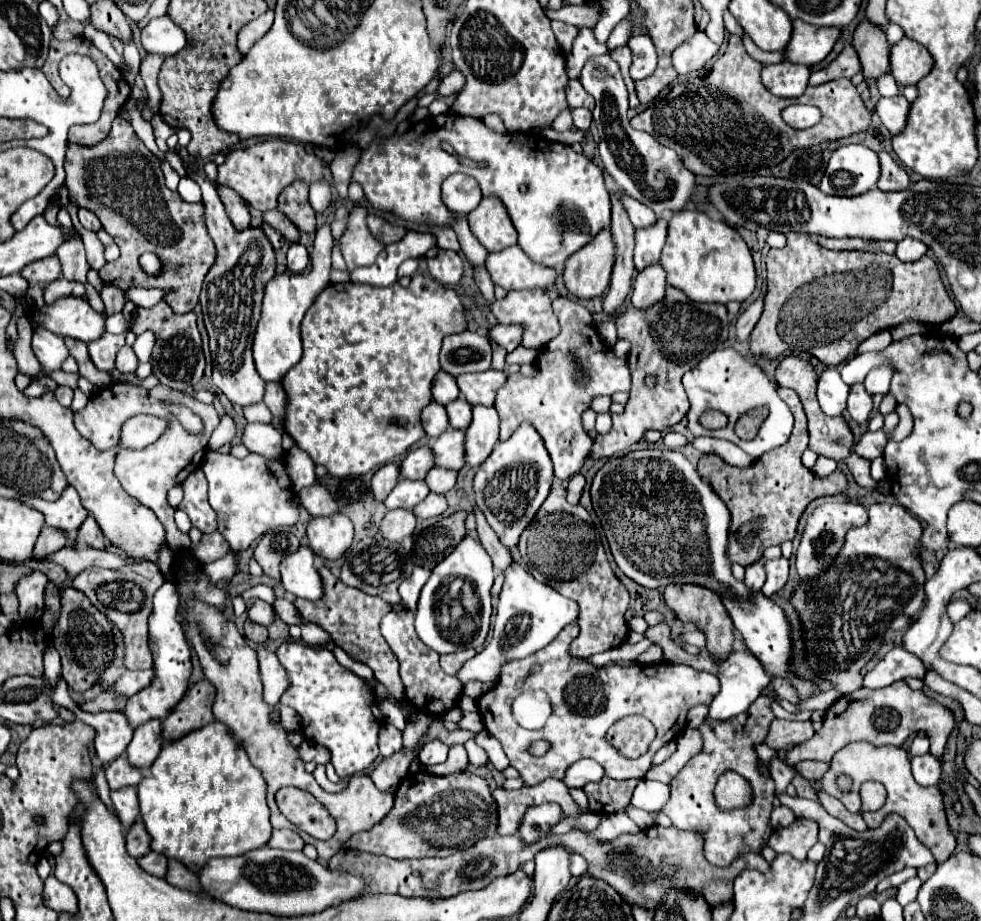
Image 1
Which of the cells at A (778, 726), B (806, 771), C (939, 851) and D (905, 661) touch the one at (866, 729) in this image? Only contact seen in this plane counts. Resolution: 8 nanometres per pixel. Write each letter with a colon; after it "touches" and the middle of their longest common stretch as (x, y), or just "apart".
A: touches (803, 741)
B: touches (812, 760)
C: touches (866, 741)
D: touches (882, 687)

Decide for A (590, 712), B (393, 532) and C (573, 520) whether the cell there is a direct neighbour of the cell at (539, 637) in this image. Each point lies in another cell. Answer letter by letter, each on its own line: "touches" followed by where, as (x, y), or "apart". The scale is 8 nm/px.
A: touches (534, 652)
B: apart
C: touches (549, 586)

